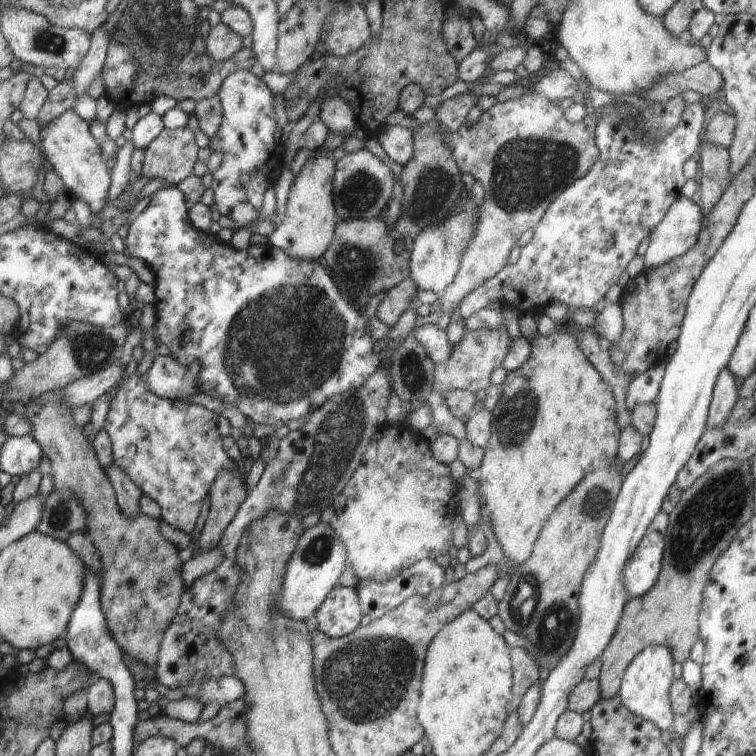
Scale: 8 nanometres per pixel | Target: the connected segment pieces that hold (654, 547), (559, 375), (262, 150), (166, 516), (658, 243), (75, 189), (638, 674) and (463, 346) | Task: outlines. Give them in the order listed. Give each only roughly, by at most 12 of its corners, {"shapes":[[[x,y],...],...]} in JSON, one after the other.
{"shapes":[[[660,511],[624,566],[629,598],[661,571],[668,515]],[[562,327],[508,371],[481,512],[514,565],[619,447],[613,390]],[[257,70],[224,78],[210,148],[216,209],[254,222],[284,167],[274,94]],[[124,377],[112,462],[190,536],[236,461],[220,415]],[[680,196],[649,235],[645,268],[684,256],[698,240],[701,206]],[[72,109],[40,128],[44,155],[93,216],[112,179]],[[669,648],[634,656],[619,695],[632,714],[672,730]],[[504,325],[467,330],[435,365],[431,390],[482,395],[512,340]]]}

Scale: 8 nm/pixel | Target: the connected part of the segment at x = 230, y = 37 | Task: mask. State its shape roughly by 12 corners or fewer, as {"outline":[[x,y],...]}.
{"outline":[[219,22],[204,43],[214,60],[228,60],[242,36]]}

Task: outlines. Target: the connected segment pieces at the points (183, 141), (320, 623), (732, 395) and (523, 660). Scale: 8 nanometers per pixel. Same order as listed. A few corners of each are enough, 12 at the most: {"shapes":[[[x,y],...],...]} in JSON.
{"shapes":[[[188,127],[165,128],[144,149],[141,176],[176,185],[193,174]],[[336,586],[312,627],[344,638],[361,626],[356,589]],[[726,366],[712,390],[707,426],[722,428],[738,399]],[[522,647],[512,648],[508,713],[518,710],[540,667]]]}

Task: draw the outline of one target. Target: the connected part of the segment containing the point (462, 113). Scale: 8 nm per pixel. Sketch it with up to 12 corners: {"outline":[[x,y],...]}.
{"outline":[[462,93],[444,101],[435,120],[458,132],[476,94]]}

